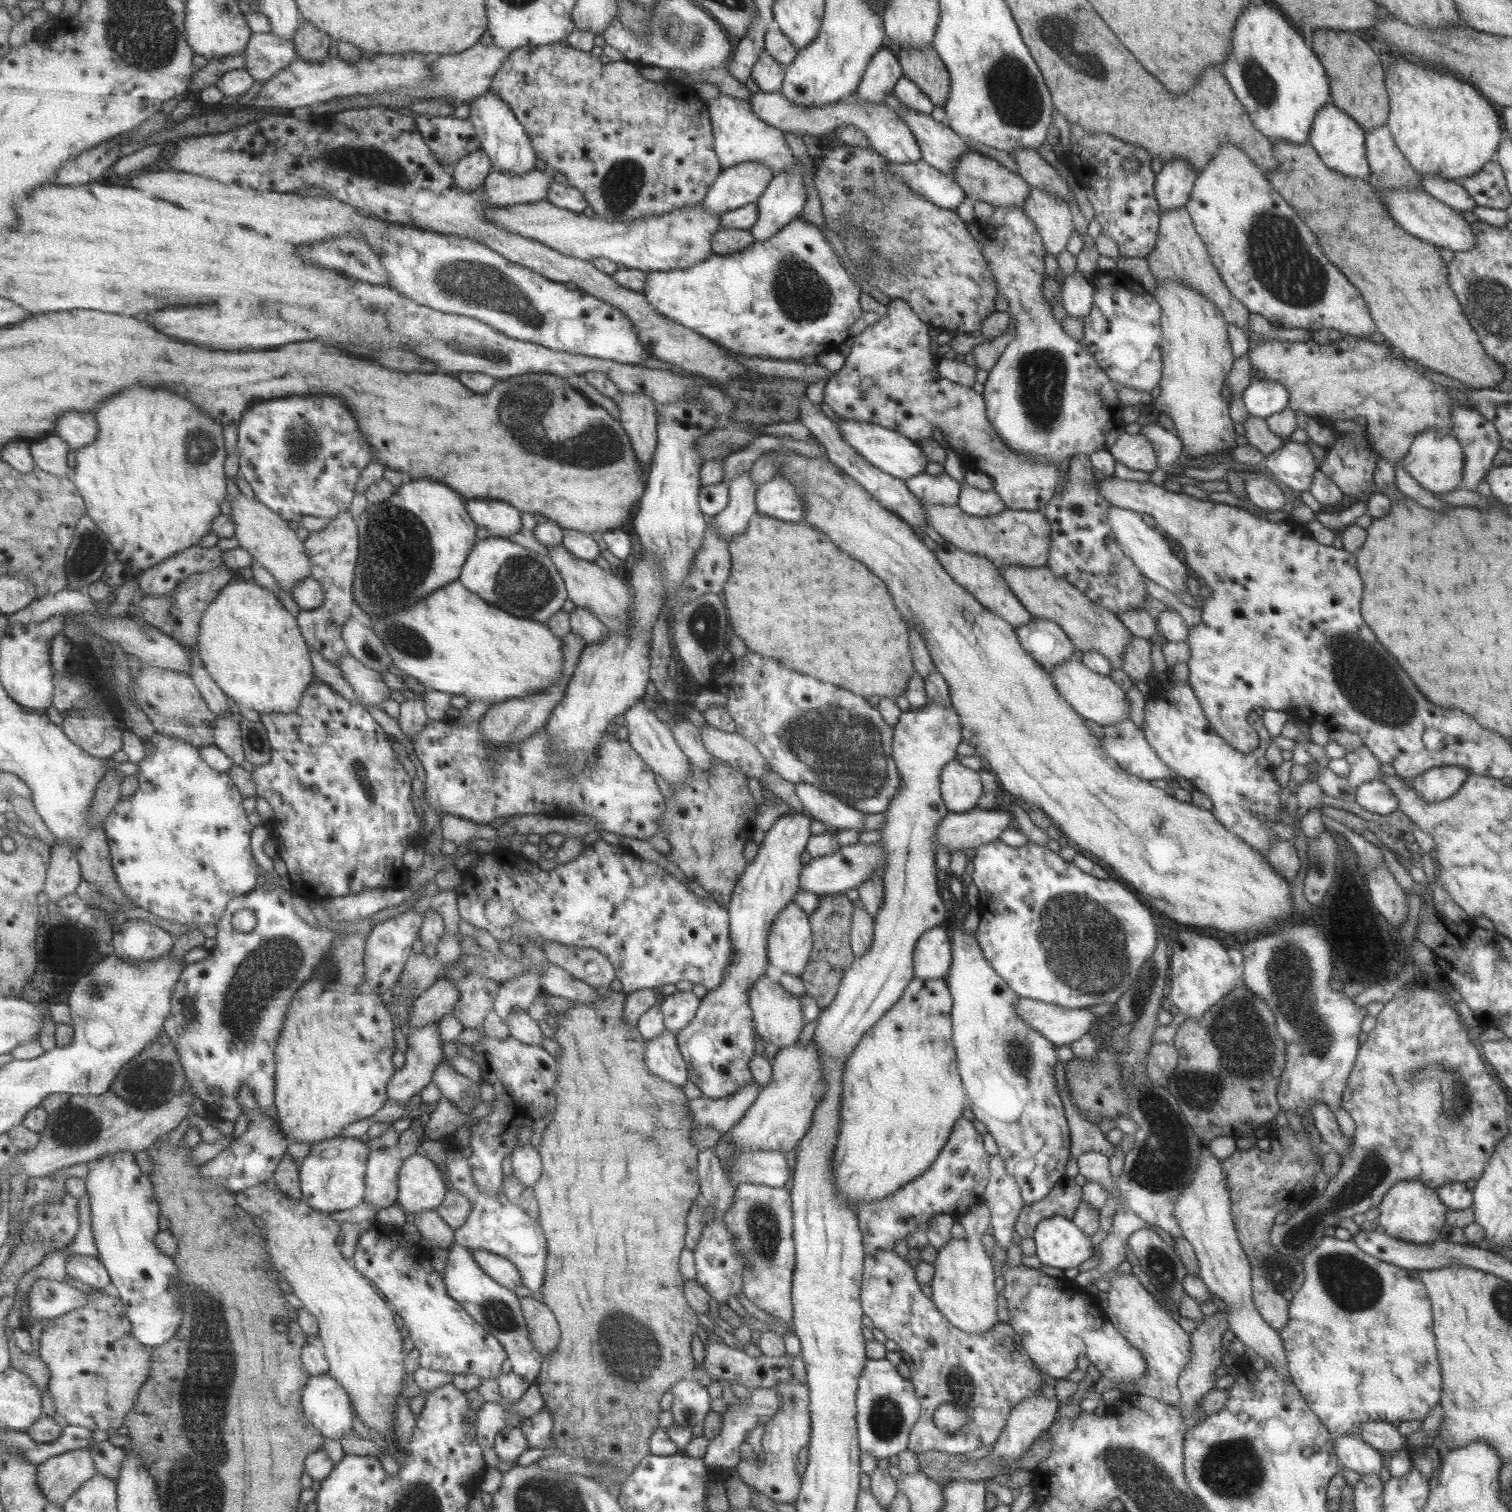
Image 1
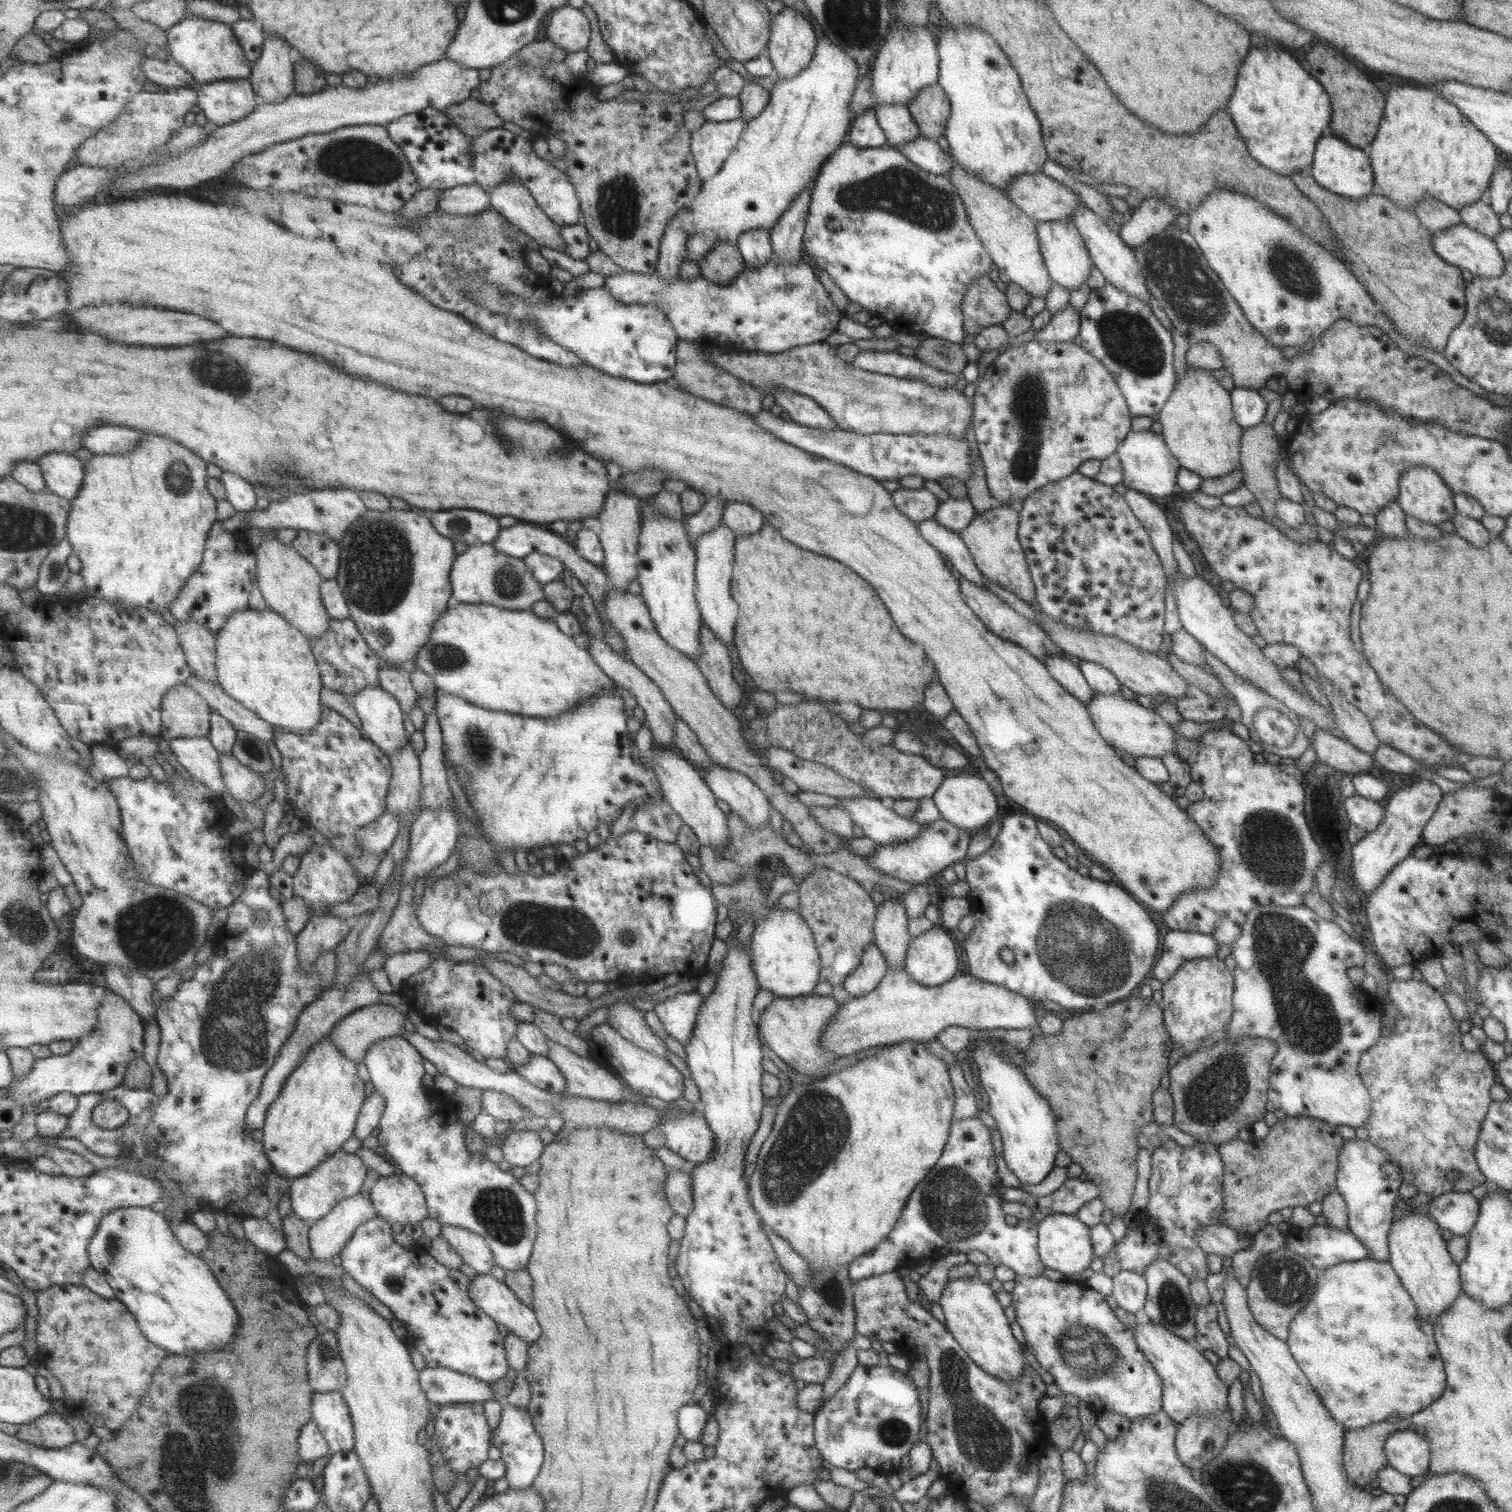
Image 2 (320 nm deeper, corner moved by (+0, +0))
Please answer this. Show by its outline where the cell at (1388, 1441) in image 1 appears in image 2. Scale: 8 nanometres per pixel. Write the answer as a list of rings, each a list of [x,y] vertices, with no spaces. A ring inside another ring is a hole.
[[[1397,1430],[1385,1439],[1384,1453],[1391,1468],[1407,1476],[1426,1476],[1430,1450],[1421,1431]]]

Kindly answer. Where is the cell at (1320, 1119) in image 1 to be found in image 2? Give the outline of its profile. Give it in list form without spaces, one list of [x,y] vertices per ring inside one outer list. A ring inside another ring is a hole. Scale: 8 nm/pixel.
[[[1357,1138],[1344,1141],[1337,1156],[1336,1192],[1341,1194],[1348,1210],[1348,1230],[1366,1250],[1366,1258],[1388,1262],[1387,1233],[1392,1222],[1397,1190],[1401,1184],[1401,1172],[1383,1149],[1368,1140]]]

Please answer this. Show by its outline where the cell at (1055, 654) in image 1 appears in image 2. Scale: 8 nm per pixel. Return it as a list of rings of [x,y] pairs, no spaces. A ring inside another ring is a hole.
[[[1060,652],[1055,656],[1048,656],[1043,664],[1057,684],[1086,706],[1095,693],[1088,686],[1079,667],[1065,659],[1064,655],[1065,653]]]

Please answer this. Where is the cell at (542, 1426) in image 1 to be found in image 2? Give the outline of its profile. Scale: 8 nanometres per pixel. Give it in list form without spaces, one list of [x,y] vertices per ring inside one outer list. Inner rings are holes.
[[[503,1401],[501,1422],[494,1430],[492,1446],[500,1449],[501,1458],[506,1462],[507,1472],[504,1478],[513,1490],[525,1490],[540,1472],[544,1462],[543,1440],[537,1435],[532,1417],[525,1408],[518,1408]]]

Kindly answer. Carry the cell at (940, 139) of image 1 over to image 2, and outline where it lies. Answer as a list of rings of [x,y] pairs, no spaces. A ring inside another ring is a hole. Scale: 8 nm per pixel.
[[[953,160],[950,175],[947,178],[961,198],[969,224],[983,248],[989,253],[989,258],[997,271],[1004,274],[1009,283],[1020,286],[1030,297],[1045,298],[1052,281],[1043,266],[1037,234],[1035,234],[1036,221],[1022,214],[1017,206],[1005,198],[1001,189],[981,182],[954,164]]]

